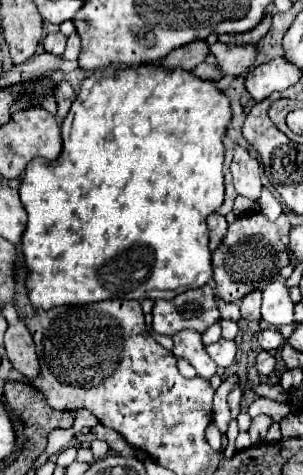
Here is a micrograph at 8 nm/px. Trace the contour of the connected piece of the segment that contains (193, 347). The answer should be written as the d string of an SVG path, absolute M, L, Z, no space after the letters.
M179 330L175 336L173 336L173 354L177 358L185 358L195 370L197 370L197 376L201 378L211 378L215 372L217 372L217 364L211 360L211 356L207 354L203 342L201 342L201 334L195 332L195 330Z

